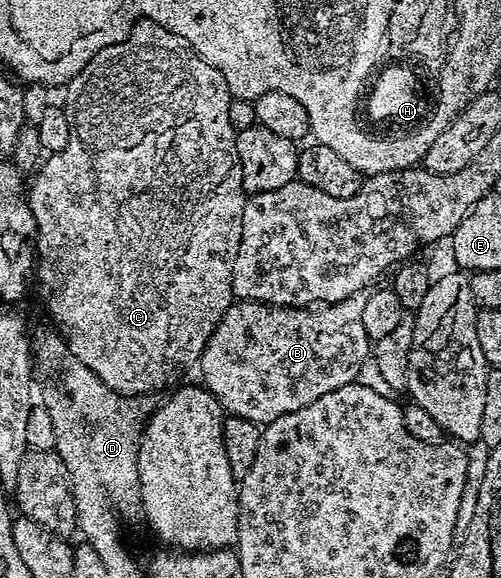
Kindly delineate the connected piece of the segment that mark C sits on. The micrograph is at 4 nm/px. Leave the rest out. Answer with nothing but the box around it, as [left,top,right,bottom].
[27,20,247,396]

